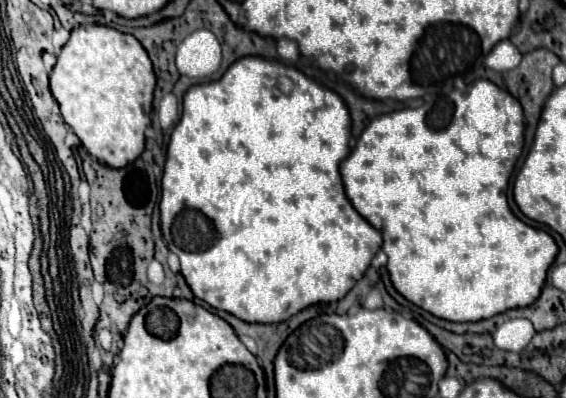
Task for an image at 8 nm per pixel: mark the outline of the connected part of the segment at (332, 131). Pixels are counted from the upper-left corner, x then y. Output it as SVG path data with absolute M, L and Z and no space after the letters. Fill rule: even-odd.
M243 57L235 61L221 79L213 83L195 85L185 93L181 119L175 125L167 145L167 159L163 167L163 179L161 179L159 215L161 215L163 239L167 241L169 251L179 257L181 275L185 277L195 297L247 323L281 323L311 305L333 303L347 295L347 291L363 277L365 269L369 267L373 255L379 251L383 241L381 233L373 229L353 209L353 205L349 203L343 191L339 163L349 155L349 135L351 135L349 111L337 93L319 87L315 81L307 79L303 73L299 73L293 67L285 67L277 61L265 61L263 57ZM281 75L293 81L293 91L287 95L281 93L277 87L277 79Z

